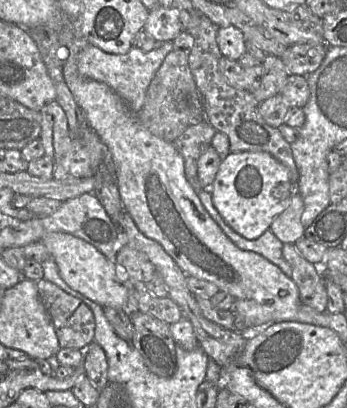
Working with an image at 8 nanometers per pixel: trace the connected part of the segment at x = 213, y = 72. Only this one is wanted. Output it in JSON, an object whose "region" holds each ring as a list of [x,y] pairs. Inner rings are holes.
{"region":[[[201,16],[200,24],[186,30],[194,39],[188,54],[188,64],[202,98],[205,120],[217,131],[229,138],[230,152],[267,152],[282,163],[289,171],[291,182],[296,185],[299,172],[295,164],[291,145],[278,128],[268,125],[259,113],[260,103],[250,91],[231,86],[219,69],[222,54],[217,44],[219,26],[207,16]]]}

